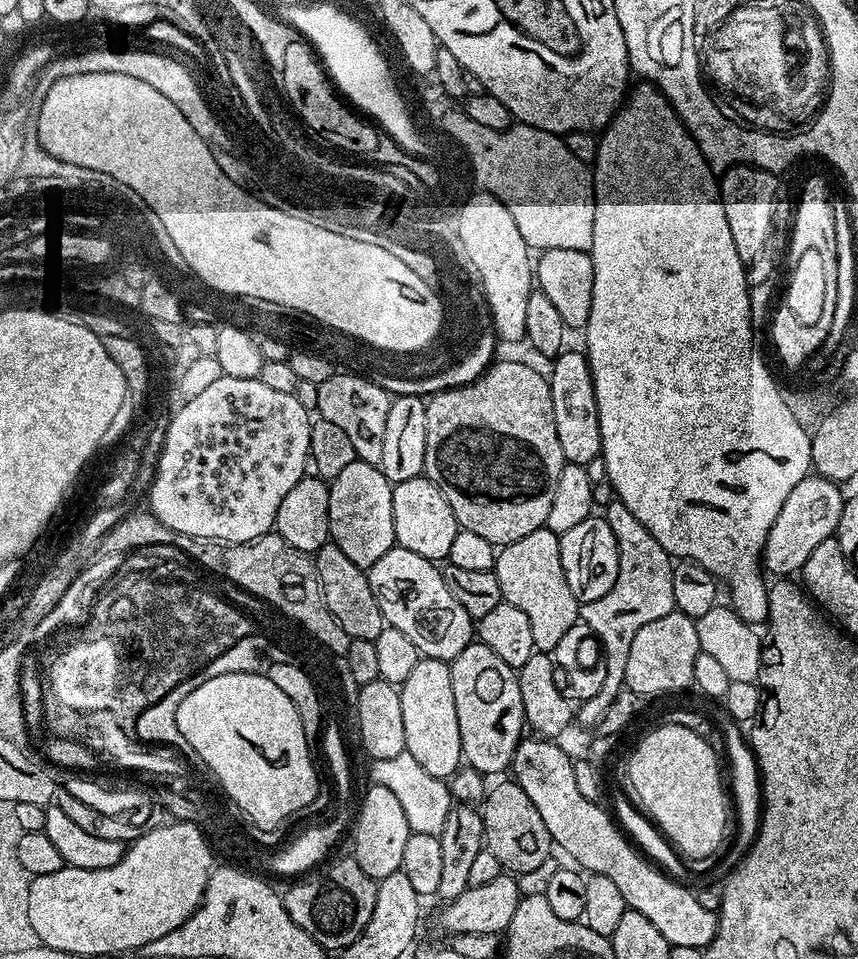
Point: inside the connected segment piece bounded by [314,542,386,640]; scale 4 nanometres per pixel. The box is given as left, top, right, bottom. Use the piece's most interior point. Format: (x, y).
(345, 586)

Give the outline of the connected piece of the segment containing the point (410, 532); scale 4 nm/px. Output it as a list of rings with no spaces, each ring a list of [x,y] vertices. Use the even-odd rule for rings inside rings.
[[[421,474],[392,485],[392,513],[399,547],[414,550],[414,554],[422,554],[422,558],[433,562],[447,561],[458,525],[450,502],[446,502],[442,490],[438,490],[432,480]]]

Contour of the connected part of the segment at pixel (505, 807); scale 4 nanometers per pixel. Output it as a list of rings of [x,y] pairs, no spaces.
[[[504,778],[501,784],[496,784],[487,789],[483,797],[482,815],[484,821],[484,843],[498,858],[501,869],[512,874],[519,874],[526,870],[535,870],[542,866],[553,855],[554,843],[546,824],[542,822],[542,816],[538,809],[526,796],[522,786],[515,779]]]

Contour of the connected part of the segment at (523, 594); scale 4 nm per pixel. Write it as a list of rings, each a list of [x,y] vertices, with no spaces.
[[[545,526],[526,534],[526,538],[518,538],[518,542],[503,545],[497,551],[494,571],[503,603],[518,606],[530,621],[536,651],[555,653],[566,630],[580,620],[581,605],[570,590],[570,582],[566,582],[566,570],[562,570],[560,536]]]

